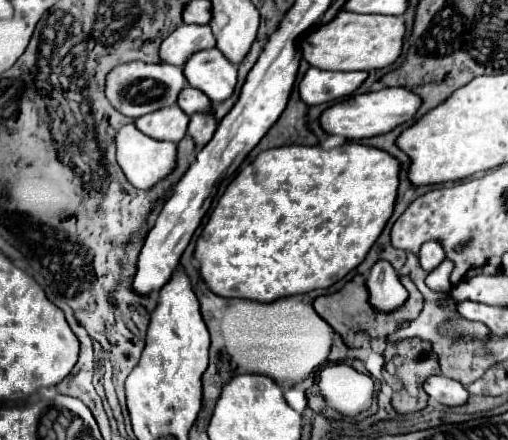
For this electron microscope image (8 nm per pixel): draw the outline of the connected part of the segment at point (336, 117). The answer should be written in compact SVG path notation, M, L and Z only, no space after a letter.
M386 87L382 91L372 91L372 93L362 93L362 95L352 95L346 97L344 101L338 101L336 105L328 107L322 117L322 129L330 135L342 135L346 139L368 139L374 135L384 135L398 125L410 121L422 105L422 99L404 89L404 87Z

